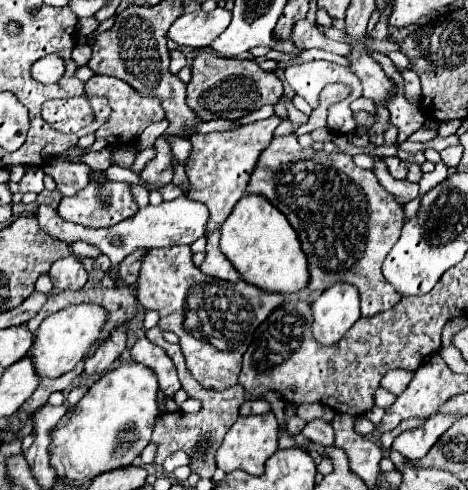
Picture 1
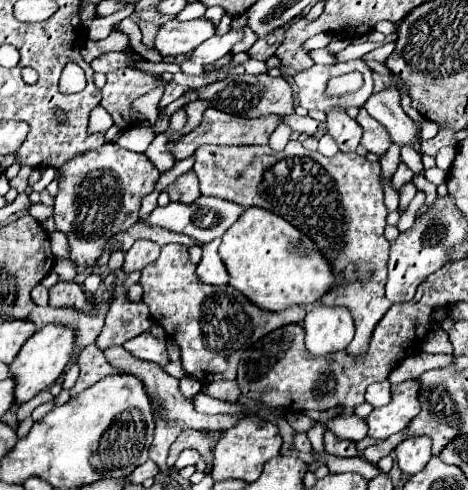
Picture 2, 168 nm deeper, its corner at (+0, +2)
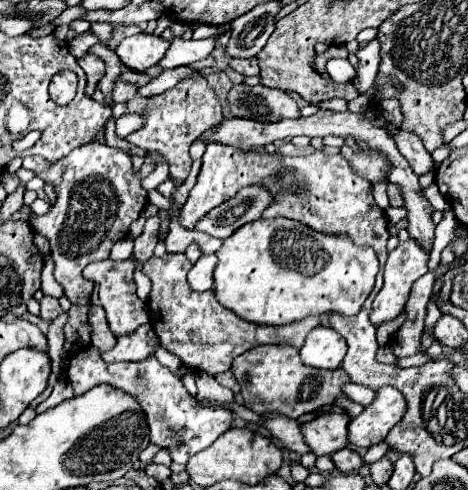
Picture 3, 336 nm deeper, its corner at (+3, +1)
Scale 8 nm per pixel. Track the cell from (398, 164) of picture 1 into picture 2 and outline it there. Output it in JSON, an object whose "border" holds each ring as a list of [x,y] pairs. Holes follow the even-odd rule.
{"border":[[[409,182],[405,184],[400,190],[399,190],[399,210],[404,213],[411,200],[414,198],[414,196],[417,193],[417,188],[412,182]]]}

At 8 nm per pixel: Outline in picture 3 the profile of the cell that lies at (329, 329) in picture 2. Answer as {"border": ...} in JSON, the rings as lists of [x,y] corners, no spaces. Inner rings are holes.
{"border":[[[316,326],[300,348],[300,358],[306,366],[334,370],[342,364],[346,354],[346,342],[330,326]]]}

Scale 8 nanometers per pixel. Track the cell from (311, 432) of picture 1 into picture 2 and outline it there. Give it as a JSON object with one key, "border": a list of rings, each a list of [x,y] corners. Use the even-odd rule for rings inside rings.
{"border":[[[329,431],[325,433],[325,451],[329,455],[335,455],[335,457],[355,457],[357,455],[355,443],[341,441],[333,433],[329,433]]]}

